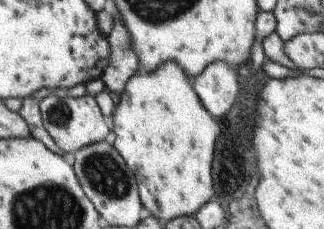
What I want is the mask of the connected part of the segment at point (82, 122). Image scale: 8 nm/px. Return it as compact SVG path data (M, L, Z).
M103 78L88 82L88 93L80 97L57 97L56 95L45 96L41 99L41 112L44 125L52 136L54 143L69 154L75 154L94 143L102 140L112 139L111 120L105 117L103 108L98 103L96 95L106 89L106 82Z

